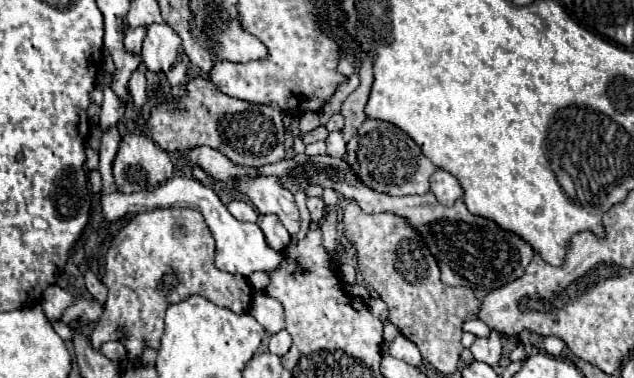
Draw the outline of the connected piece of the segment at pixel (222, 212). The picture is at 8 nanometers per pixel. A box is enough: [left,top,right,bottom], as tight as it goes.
[99,127,283,277]

